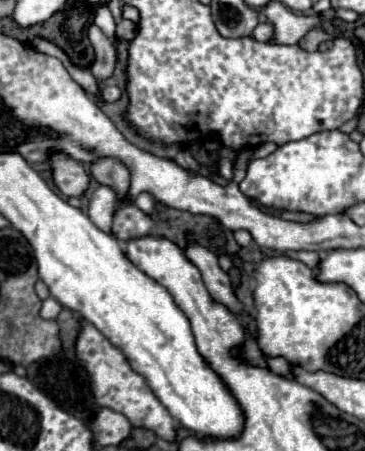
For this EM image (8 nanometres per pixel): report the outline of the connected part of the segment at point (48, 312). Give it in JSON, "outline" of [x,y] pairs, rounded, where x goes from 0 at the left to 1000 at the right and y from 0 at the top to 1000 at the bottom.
{"outline":[[[129,661],[129,665],[118,670],[112,701],[118,701],[123,710],[151,710],[162,692],[167,692],[167,674],[162,674],[151,661]]]}

